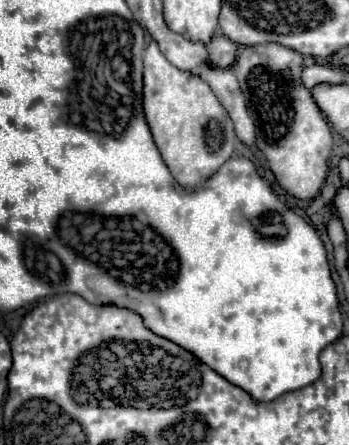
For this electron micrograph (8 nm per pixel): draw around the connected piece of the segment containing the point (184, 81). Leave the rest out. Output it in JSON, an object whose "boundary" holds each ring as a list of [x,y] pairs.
{"boundary":[[[150,42],[144,52],[142,108],[156,148],[160,150],[166,166],[176,170],[176,182],[182,188],[196,188],[198,182],[208,180],[232,156],[236,134],[230,116],[226,132],[226,110],[220,106],[210,86],[200,78],[174,68],[162,56],[156,42]]]}

